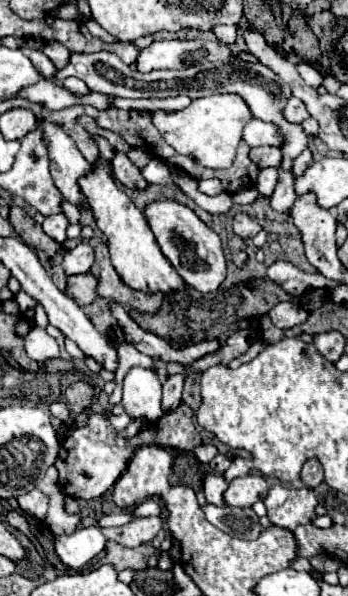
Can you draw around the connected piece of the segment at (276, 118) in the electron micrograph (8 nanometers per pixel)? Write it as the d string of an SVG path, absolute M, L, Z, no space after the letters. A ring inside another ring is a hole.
M99 51L99 53L71 53L67 67L57 71L53 81L57 81L57 85L61 85L71 75L83 79L91 91L111 93L115 97L125 97L125 99L175 97L175 95L187 95L191 99L197 99L197 97L205 97L205 95L213 95L213 93L237 93L245 99L253 117L257 117L261 121L273 121L285 133L285 149L281 149L281 151L283 151L283 167L289 171L291 171L293 157L297 157L309 145L309 137L305 137L305 133L301 133L301 129L297 129L297 125L287 123L281 117L281 109L285 107L285 101L291 97L289 85L285 81L281 81L281 77L277 77L269 67L265 67L261 63L245 63L239 57L231 57L229 61L221 63L221 65L205 63L205 65L195 65L195 67L187 67L187 69L179 69L179 71L159 69L159 71L139 73L139 71L131 69L129 65L125 65L117 55Z

